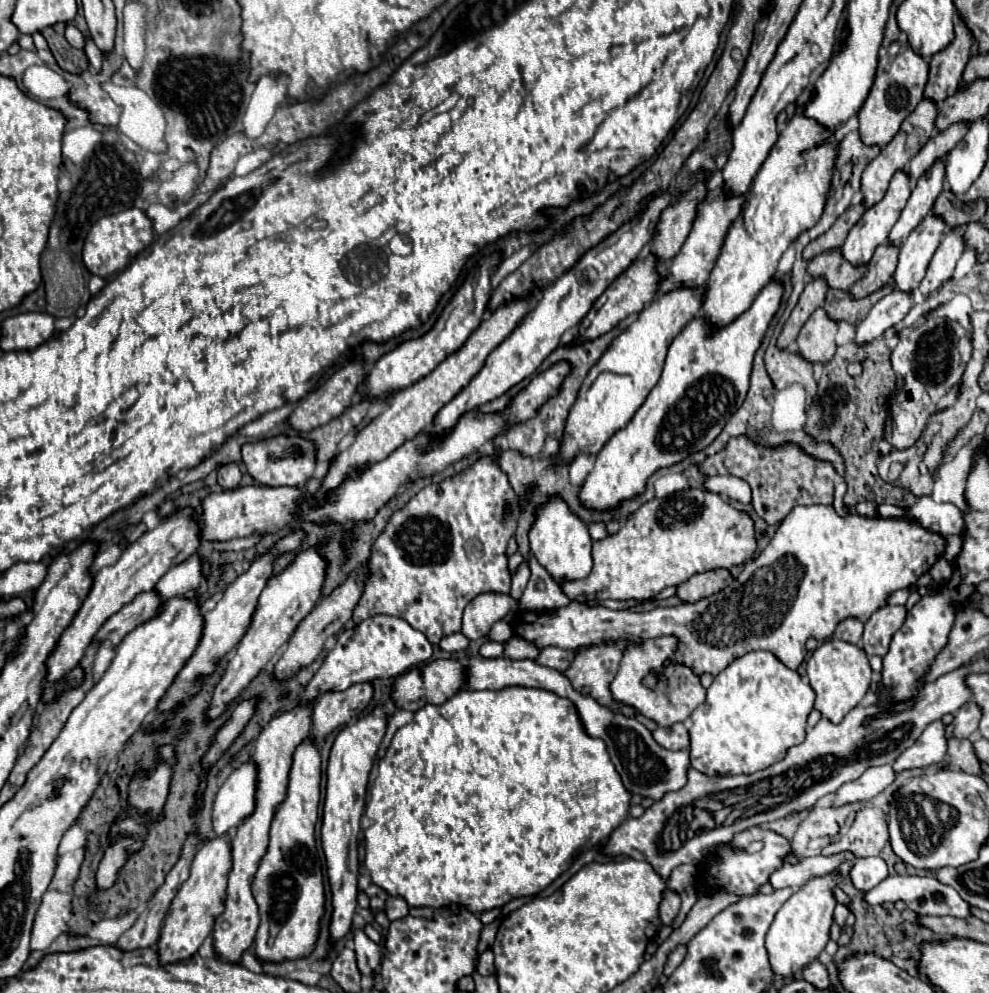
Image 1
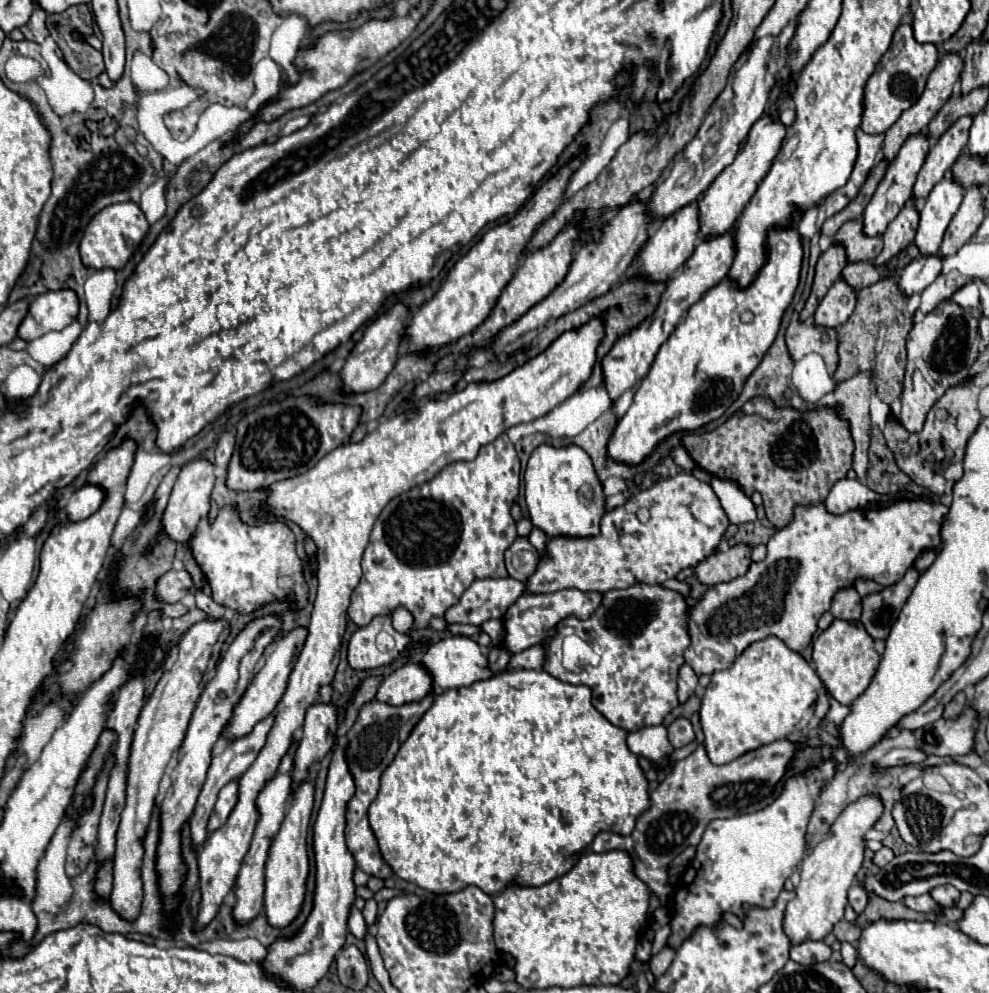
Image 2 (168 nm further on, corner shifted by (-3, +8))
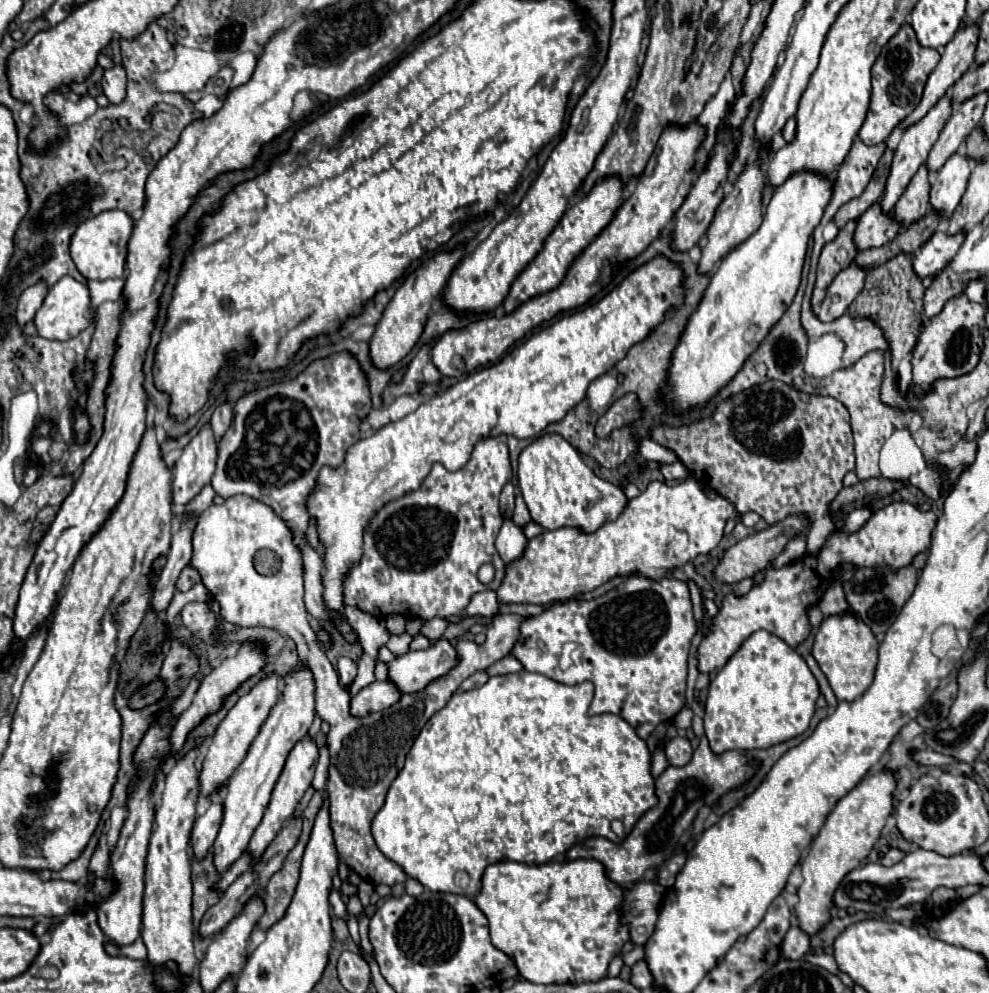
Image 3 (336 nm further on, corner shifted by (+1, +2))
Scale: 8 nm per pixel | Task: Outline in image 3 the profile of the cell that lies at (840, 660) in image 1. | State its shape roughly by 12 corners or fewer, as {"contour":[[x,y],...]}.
{"contour":[[853,612],[827,616],[811,652],[835,696],[873,682],[879,644]]}

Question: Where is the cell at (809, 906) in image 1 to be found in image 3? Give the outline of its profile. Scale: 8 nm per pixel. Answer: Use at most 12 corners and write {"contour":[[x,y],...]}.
{"contour":[[881,768],[837,800],[801,860],[795,914],[813,936],[893,812]]}

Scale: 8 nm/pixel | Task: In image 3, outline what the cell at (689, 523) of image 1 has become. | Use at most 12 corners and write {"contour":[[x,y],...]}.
{"contour":[[695,476],[651,482],[591,534],[531,538],[499,604],[549,604],[619,574],[669,576],[735,506]]}

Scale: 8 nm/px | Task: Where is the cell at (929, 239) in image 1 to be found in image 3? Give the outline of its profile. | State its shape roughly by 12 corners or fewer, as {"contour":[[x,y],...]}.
{"contour":[[955,152],[931,174],[931,208],[951,216],[971,174],[969,158]]}

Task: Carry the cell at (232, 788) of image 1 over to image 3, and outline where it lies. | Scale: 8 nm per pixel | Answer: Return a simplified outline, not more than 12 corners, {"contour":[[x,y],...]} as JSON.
{"contour":[[211,802],[195,820],[191,848],[203,860],[223,820],[223,806]]}

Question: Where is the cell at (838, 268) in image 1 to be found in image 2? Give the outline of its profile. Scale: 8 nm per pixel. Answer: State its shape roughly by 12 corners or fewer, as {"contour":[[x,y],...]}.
{"contour":[[861,220],[839,228],[833,244],[843,246],[847,262],[875,260],[881,236],[861,234]]}

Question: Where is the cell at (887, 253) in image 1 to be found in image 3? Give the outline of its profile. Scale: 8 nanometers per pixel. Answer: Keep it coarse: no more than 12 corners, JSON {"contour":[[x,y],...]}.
{"contour":[[923,164],[895,204],[901,224],[929,210],[929,172]]}

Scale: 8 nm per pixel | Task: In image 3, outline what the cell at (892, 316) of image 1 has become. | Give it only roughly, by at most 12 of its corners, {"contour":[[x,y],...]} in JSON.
{"contour":[[937,230],[915,254],[921,278],[939,274],[959,252],[965,232]]}

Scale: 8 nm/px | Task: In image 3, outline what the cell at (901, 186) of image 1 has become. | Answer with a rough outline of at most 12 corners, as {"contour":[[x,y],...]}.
{"contour":[[945,94],[895,150],[883,212],[891,212],[953,114]]}

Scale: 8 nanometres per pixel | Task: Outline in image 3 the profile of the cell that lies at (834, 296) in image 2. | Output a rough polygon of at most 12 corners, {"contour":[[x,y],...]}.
{"contour":[[855,262],[841,270],[819,308],[831,322],[847,312],[863,288],[867,270]]}

